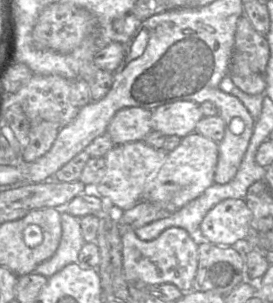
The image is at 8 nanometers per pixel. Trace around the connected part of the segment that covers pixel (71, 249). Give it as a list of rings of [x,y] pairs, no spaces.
[[[61,209],[62,236],[56,252],[48,260],[39,264],[32,274],[40,274],[48,279],[71,263],[78,263],[79,252],[86,241],[81,231],[81,218]]]

